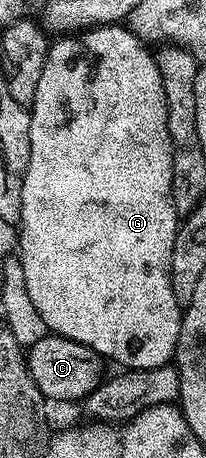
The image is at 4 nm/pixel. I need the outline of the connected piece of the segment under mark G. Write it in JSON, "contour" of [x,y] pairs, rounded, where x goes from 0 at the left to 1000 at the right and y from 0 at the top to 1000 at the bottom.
{"contour":[[[529,55],[519,59],[432,59],[417,68],[311,72],[291,85],[248,96],[223,124],[223,142],[204,142],[204,170],[184,177],[184,194],[165,203],[165,221],[146,227],[146,343],[126,360],[126,386],[107,395],[107,474],[87,489],[87,563],[107,579],[107,605],[126,605],[126,633],[146,640],[146,657],[165,657],[165,675],[184,675],[204,701],[223,701],[238,725],[257,731],[296,731],[340,745],[379,745],[485,773],[485,782],[529,795],[568,793],[568,803],[626,810],[704,810],[709,806],[767,806],[811,801],[840,790],[845,762],[864,753],[864,727],[874,725],[874,690],[883,664],[835,651],[835,624],[825,622],[825,561],[845,552],[845,517],[864,493],[864,472],[835,437],[835,319],[825,317],[825,290],[806,282],[806,203],[786,194],[786,168],[767,159],[757,122],[709,100],[699,87],[670,83],[646,68],[626,68],[602,55]]]}

